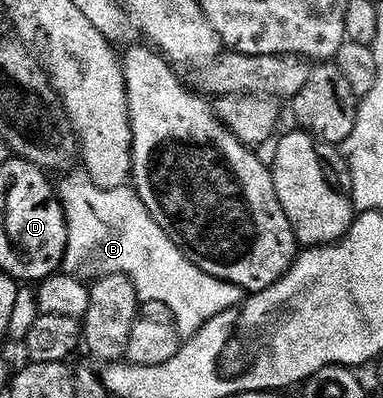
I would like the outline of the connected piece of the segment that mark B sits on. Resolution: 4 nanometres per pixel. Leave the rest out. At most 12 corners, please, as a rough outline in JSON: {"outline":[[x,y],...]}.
{"outline":[[83,169],[55,190],[60,266],[82,281],[128,275],[182,340],[241,306],[203,273],[132,186]]}

